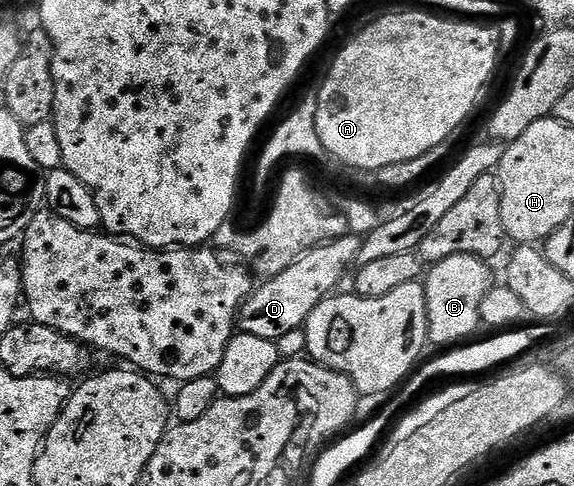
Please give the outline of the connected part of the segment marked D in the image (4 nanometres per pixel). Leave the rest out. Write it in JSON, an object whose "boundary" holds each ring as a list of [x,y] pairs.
{"boundary":[[[347,234],[338,240],[327,240],[317,244],[315,248],[308,249],[299,260],[292,262],[292,266],[288,266],[288,270],[276,274],[273,278],[259,283],[255,287],[246,301],[242,303],[242,311],[238,313],[237,327],[248,334],[256,334],[256,338],[264,338],[275,342],[284,338],[284,334],[288,334],[288,330],[303,327],[307,318],[312,314],[312,310],[316,310],[316,306],[337,289],[334,287],[345,278],[346,271],[348,271],[348,276],[351,269],[355,267],[362,242],[363,237],[361,235]]]}

